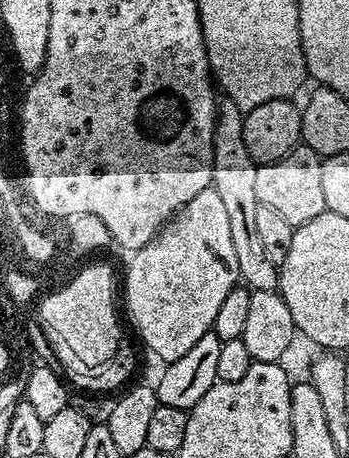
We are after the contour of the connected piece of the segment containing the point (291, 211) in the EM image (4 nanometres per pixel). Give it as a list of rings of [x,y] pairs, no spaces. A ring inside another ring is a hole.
[[[302,142],[285,158],[272,164],[258,165],[257,179],[253,186],[257,202],[261,206],[270,206],[274,212],[283,215],[285,222],[289,222],[295,229],[305,222],[313,222],[313,218],[327,211],[321,179],[322,165],[323,157]]]

